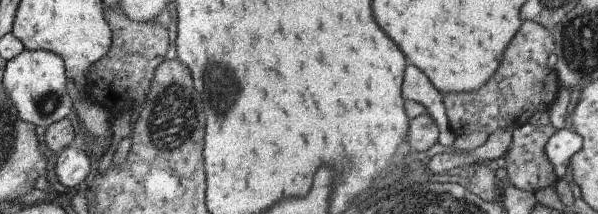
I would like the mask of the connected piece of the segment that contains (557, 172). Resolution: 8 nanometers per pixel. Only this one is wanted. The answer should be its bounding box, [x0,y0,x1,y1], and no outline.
[543,129,581,179]

